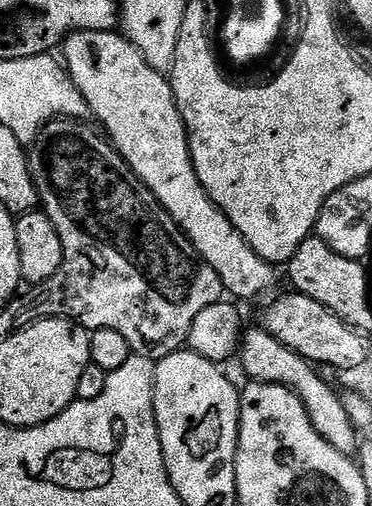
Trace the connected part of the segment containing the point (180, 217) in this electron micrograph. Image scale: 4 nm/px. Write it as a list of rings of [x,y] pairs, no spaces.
[[[82,32],[70,34],[62,43],[63,61],[66,63],[68,75],[72,82],[82,92],[84,103],[88,106],[91,117],[97,118],[104,127],[116,151],[124,158],[124,162],[152,190],[153,196],[160,201],[162,208],[178,223],[181,230],[188,235],[192,246],[200,256],[218,272],[225,291],[233,299],[256,298],[264,294],[276,282],[273,263],[267,262],[230,224],[228,219],[210,200],[206,188],[198,180],[198,172],[194,168],[194,160],[188,143],[188,129],[178,112],[178,104],[174,100],[171,81],[161,71],[155,70],[144,59],[142,52],[132,41],[120,32]]]

